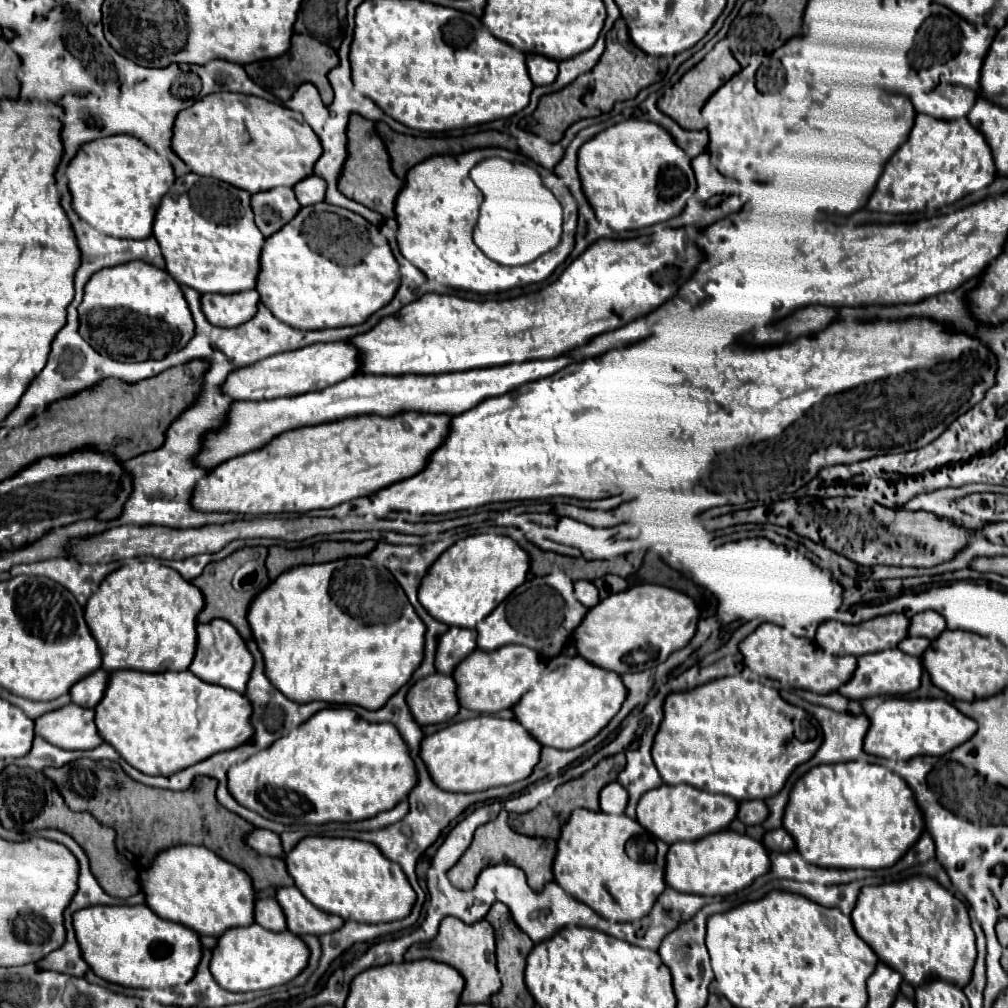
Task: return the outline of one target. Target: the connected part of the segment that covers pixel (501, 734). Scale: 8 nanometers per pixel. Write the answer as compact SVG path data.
M479 715L427 735L421 743L421 757L439 787L459 793L475 793L529 777L541 761L541 745L515 719L505 721L491 715Z

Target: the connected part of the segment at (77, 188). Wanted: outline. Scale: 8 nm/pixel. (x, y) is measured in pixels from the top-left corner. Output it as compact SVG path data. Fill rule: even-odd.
M111 135L85 143L69 163L65 175L67 175L67 187L71 191L71 205L79 215L79 219L105 235L123 239L145 239L151 235L153 217L161 203L161 197L175 181L173 167L167 163L167 159L151 151L151 147L147 147L133 135Z

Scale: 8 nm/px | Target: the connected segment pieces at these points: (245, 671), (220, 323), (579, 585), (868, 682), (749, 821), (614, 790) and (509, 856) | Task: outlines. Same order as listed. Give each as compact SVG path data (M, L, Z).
M213 619L207 625L197 625L197 651L189 667L191 673L199 675L203 681L209 681L213 685L223 685L237 693L245 693L253 663L253 655L249 653L245 641L235 631L235 627L231 627L231 623L225 623L223 619Z
M241 291L235 295L201 295L201 309L209 323L217 327L237 327L255 315L259 301L257 291Z
M577 581L575 583L575 597L589 609L599 603L599 591L591 581Z
M887 649L871 655L861 655L851 681L839 687L839 693L847 699L865 699L865 697L877 697L877 695L907 695L919 689L921 675L923 675L921 657L907 655L899 649Z
M747 799L743 803L739 803L739 815L737 819L743 821L745 825L761 825L765 819L769 817L769 809L765 805L765 801L759 799Z
M609 783L601 791L601 811L623 815L629 803L629 793L619 783Z
M501 811L495 821L489 821L475 831L473 843L463 853L463 857L455 863L455 867L451 867L451 871L447 875L449 875L449 881L457 889L471 889L475 885L475 879L479 877L479 871L483 871L485 867L499 865L499 863L511 863L525 871L527 881L533 887L533 891L541 891L549 881L553 881L555 855L557 855L557 843L553 839L525 837L525 835L511 831L507 825L507 811Z

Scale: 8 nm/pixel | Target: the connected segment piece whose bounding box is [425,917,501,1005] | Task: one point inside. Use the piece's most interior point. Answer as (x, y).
(470, 949)

